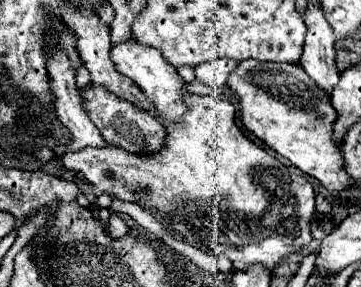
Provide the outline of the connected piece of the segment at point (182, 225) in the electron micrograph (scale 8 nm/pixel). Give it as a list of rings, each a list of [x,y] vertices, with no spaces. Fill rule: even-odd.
[[[199,94],[187,96],[185,100],[187,100],[187,106],[189,106],[189,112],[183,116],[183,124],[181,124],[181,126],[175,126],[175,124],[167,124],[167,122],[165,122],[165,126],[167,126],[167,140],[165,140],[165,148],[163,148],[159,154],[153,154],[153,156],[135,156],[135,154],[127,154],[127,152],[121,150],[121,148],[107,146],[107,148],[103,148],[103,150],[99,150],[99,148],[83,148],[83,150],[79,150],[79,152],[65,152],[65,154],[61,154],[61,156],[55,156],[55,162],[57,162],[59,166],[63,166],[65,170],[73,170],[73,172],[77,170],[77,172],[81,172],[93,186],[97,186],[99,192],[117,196],[117,198],[127,200],[127,202],[137,202],[137,204],[141,204],[141,206],[145,206],[145,208],[157,208],[159,212],[163,212],[163,214],[167,214],[167,216],[171,218],[175,230],[181,232],[181,234],[185,236],[185,240],[187,240],[191,246],[195,246],[195,248],[199,248],[199,250],[203,250],[203,252],[207,252],[207,254],[213,254],[213,256],[215,256],[215,254],[225,254],[225,256],[233,262],[235,270],[243,270],[243,268],[253,266],[253,264],[261,264],[261,266],[273,270],[283,258],[287,258],[287,254],[293,254],[293,252],[299,250],[299,246],[293,246],[293,244],[291,244],[293,240],[311,240],[311,222],[315,220],[315,212],[317,212],[313,186],[307,182],[307,178],[301,174],[301,170],[297,170],[297,168],[293,168],[293,166],[287,168],[287,164],[283,164],[279,158],[267,154],[261,146],[255,146],[255,144],[239,130],[239,126],[237,126],[237,122],[235,122],[235,106],[231,104],[231,100],[227,100],[227,98],[223,98],[223,96],[199,96]],[[107,170],[113,172],[113,178],[107,178],[107,176],[105,176]]]

